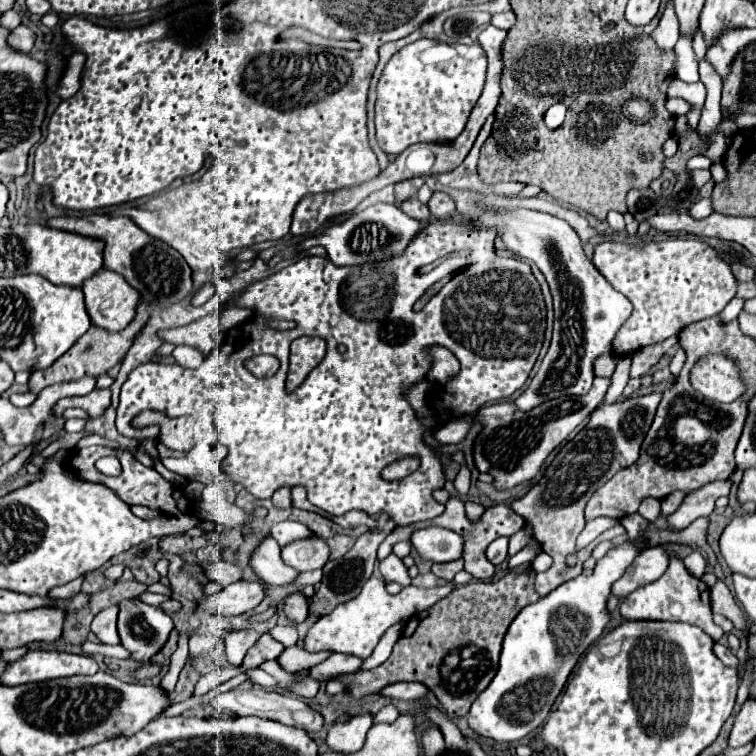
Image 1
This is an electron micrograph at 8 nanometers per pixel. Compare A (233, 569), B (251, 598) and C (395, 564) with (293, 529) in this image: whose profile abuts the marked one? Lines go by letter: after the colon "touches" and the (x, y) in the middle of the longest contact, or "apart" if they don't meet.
A: apart
B: apart
C: apart

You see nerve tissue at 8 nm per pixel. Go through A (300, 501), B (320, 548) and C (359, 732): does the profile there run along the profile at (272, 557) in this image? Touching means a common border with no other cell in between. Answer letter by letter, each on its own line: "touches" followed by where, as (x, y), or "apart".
A: apart
B: touches (286, 563)
C: apart

